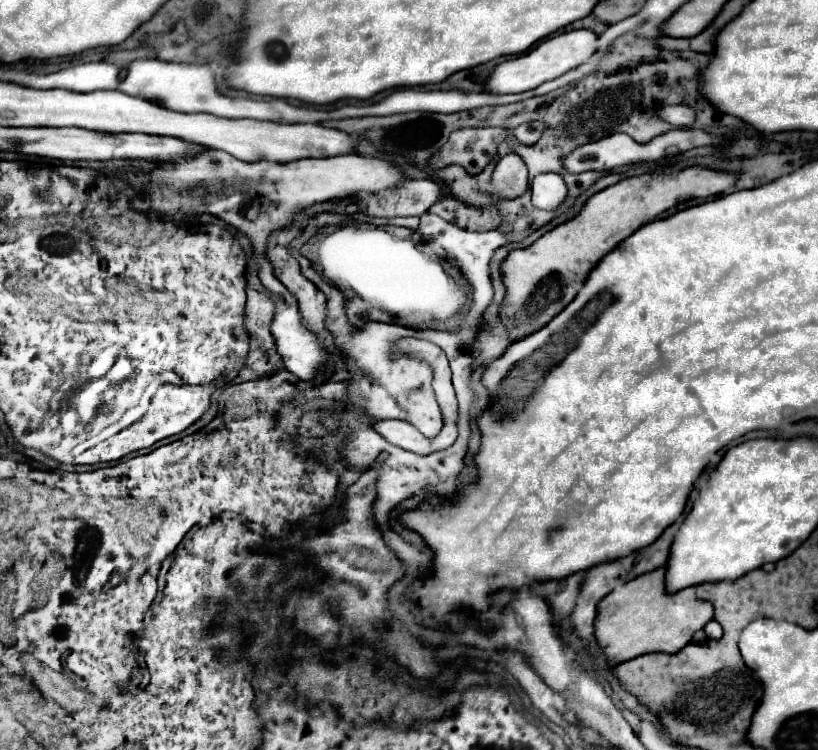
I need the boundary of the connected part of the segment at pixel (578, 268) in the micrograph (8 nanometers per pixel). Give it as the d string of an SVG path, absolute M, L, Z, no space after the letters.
M700 166L684 168L672 176L644 174L624 178L618 184L594 194L576 218L556 226L530 248L512 250L502 262L502 282L506 286L506 304L502 306L502 314L506 316L504 322L512 322L512 326L508 324L510 340L520 340L540 330L556 314L560 314L562 308L576 298L590 270L610 250L614 250L618 242L628 238L640 226L652 222L656 216L688 198L722 194L734 180L736 178L728 172L714 172Z

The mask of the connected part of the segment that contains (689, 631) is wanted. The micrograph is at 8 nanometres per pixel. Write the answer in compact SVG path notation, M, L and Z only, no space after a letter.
M656 568L622 584L598 604L596 638L612 666L650 652L674 654L690 644L692 634L714 618L714 606L696 596L696 586L670 594L664 586L666 568Z

